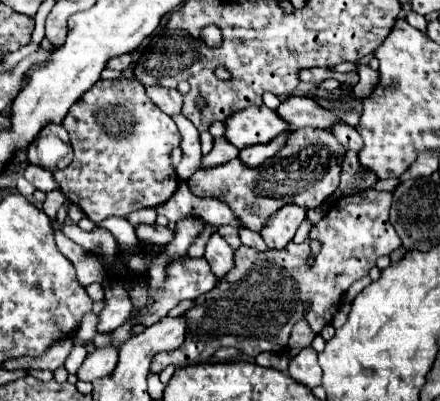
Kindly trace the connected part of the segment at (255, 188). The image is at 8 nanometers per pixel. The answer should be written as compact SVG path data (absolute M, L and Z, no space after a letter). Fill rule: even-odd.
M315 128L295 130L287 138L279 154L275 154L275 158L269 158L269 162L263 162L263 166L259 166L257 170L247 168L239 158L215 168L201 168L189 178L189 190L199 198L209 196L225 202L237 216L239 224L255 232L259 232L265 226L267 218L273 216L285 204L317 208L325 200L325 198L315 198L315 192L325 188L321 176L323 170L327 170L331 158L339 162L339 158L343 158L347 152L345 146L331 132L327 132L329 136L323 136L323 132L325 130L315 130ZM285 150L289 150L289 154L283 154ZM311 182L315 184L311 186Z

